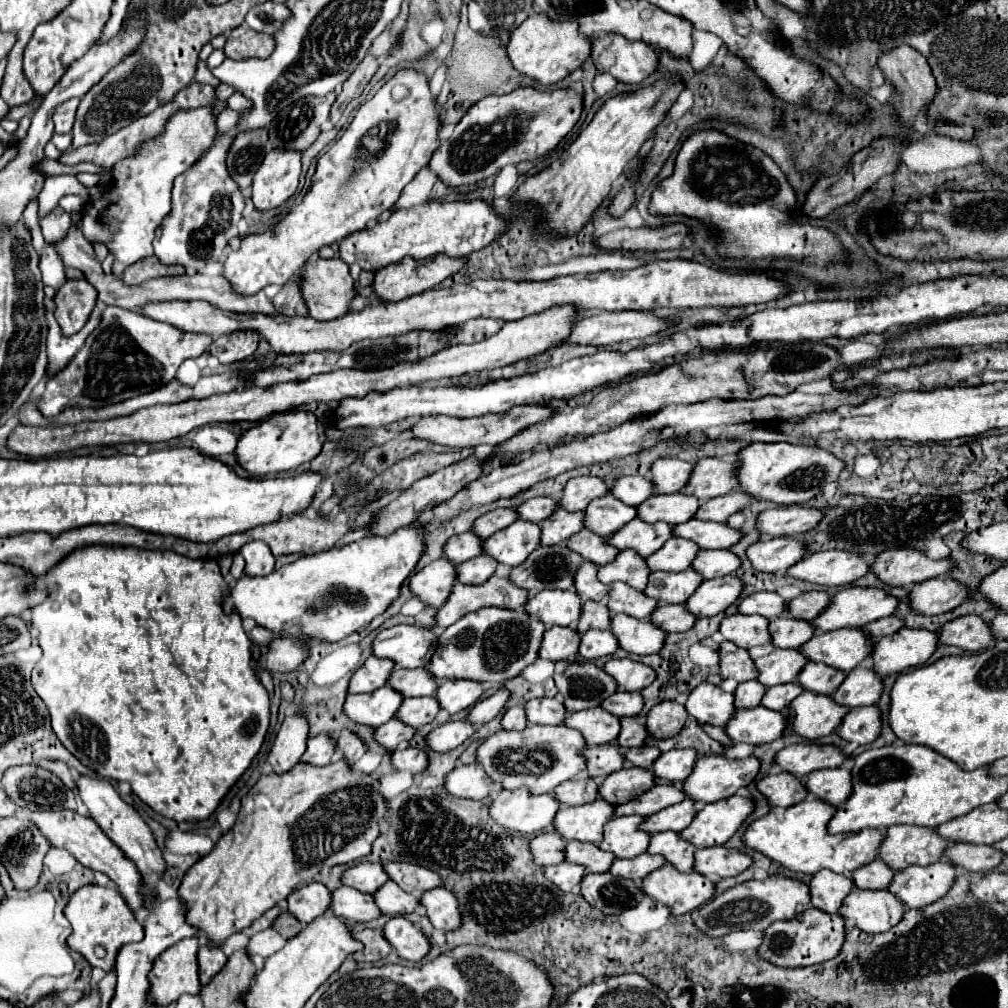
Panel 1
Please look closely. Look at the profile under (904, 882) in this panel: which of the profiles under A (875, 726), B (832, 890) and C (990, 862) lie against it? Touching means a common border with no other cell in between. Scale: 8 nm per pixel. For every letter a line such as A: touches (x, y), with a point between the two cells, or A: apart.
A: apart
B: apart
C: touches (953, 863)

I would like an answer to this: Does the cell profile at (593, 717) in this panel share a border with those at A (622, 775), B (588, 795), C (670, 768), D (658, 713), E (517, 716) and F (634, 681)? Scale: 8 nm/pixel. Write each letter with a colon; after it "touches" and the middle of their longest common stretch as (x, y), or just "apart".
A: apart
B: apart
C: apart
D: apart
E: apart
F: apart

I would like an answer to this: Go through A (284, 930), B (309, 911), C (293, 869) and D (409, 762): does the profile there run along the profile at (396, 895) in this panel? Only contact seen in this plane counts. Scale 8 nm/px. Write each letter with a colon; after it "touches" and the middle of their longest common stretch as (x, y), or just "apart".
A: apart
B: apart
C: apart
D: apart

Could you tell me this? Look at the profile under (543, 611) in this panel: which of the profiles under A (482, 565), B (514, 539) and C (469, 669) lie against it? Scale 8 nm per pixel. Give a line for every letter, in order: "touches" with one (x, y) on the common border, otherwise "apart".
A: apart
B: apart
C: touches (535, 617)

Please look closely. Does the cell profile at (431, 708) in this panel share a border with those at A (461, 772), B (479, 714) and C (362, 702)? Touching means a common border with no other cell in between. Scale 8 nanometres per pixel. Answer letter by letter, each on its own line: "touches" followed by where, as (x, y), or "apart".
A: apart
B: apart
C: touches (399, 706)

